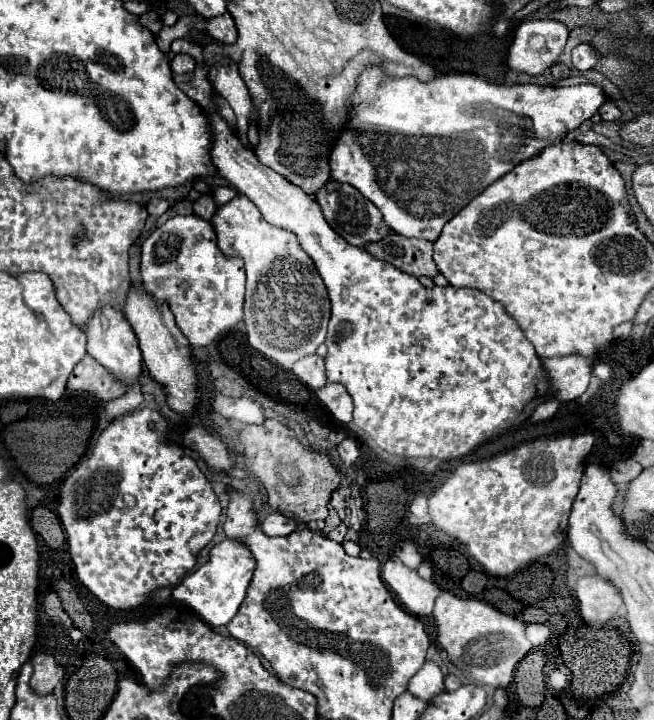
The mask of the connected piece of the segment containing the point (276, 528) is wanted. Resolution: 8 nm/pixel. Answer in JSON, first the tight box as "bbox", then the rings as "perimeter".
{"bbox":[260,512,296,536],"perimeter":[[[272,512],[260,522],[260,530],[266,536],[286,536],[286,534],[296,530],[296,522],[292,518],[278,514],[278,512]]]}

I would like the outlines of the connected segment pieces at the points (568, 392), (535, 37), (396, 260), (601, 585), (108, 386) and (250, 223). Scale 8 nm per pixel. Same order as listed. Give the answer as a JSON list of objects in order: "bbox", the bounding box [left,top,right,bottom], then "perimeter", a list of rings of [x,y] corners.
[{"bbox":[542,356,592,400],"perimeter":[[[560,356],[556,360],[542,360],[542,364],[550,374],[558,400],[574,400],[586,392],[592,360],[582,360],[582,356]]]},{"bbox":[506,18,568,76],"perimeter":[[[526,18],[514,30],[514,38],[512,38],[512,44],[508,48],[508,60],[506,62],[512,70],[524,72],[528,76],[540,76],[560,60],[562,50],[566,46],[566,40],[568,40],[568,28],[562,22]]]},{"bbox":[364,232,438,276],"perimeter":[[[390,232],[380,242],[368,242],[364,246],[374,258],[392,262],[396,268],[412,276],[436,276],[438,268],[432,260],[432,242],[420,238],[406,238]]]},{"bbox":[576,576,622,622],"perimeter":[[[584,576],[576,584],[580,614],[584,622],[608,622],[622,606],[618,590],[600,576]]]},{"bbox":[68,356,126,402],"perimeter":[[[84,356],[78,362],[78,366],[72,370],[68,380],[68,390],[80,394],[92,394],[102,402],[126,394],[122,384],[118,384],[118,380],[114,380],[114,376],[110,376],[106,368],[102,368],[92,356]]]},{"bbox":[212,196,330,370],"perimeter":[[[236,196],[228,204],[220,206],[212,218],[216,228],[218,248],[224,256],[240,256],[246,266],[246,304],[244,304],[244,322],[248,328],[248,344],[260,354],[274,360],[278,366],[290,370],[300,358],[306,358],[316,352],[316,348],[326,338],[326,326],[330,320],[330,300],[324,288],[320,274],[314,270],[314,264],[306,252],[298,248],[298,242],[290,232],[274,228],[262,218],[258,206],[254,206],[246,196]]]}]

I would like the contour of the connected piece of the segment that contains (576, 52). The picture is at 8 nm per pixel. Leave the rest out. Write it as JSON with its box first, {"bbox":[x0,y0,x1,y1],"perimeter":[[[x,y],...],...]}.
{"bbox":[572,42,602,70],"perimeter":[[[580,42],[572,50],[572,62],[574,62],[574,68],[578,68],[578,70],[590,70],[600,60],[602,60],[602,54],[596,48],[592,48],[588,42]]]}

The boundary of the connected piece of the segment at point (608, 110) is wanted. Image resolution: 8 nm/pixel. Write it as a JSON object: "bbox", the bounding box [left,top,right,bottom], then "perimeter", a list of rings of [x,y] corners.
{"bbox":[599,101,621,121],"perimeter":[[[611,101],[604,103],[599,110],[604,121],[617,121],[621,117],[620,110]]]}

